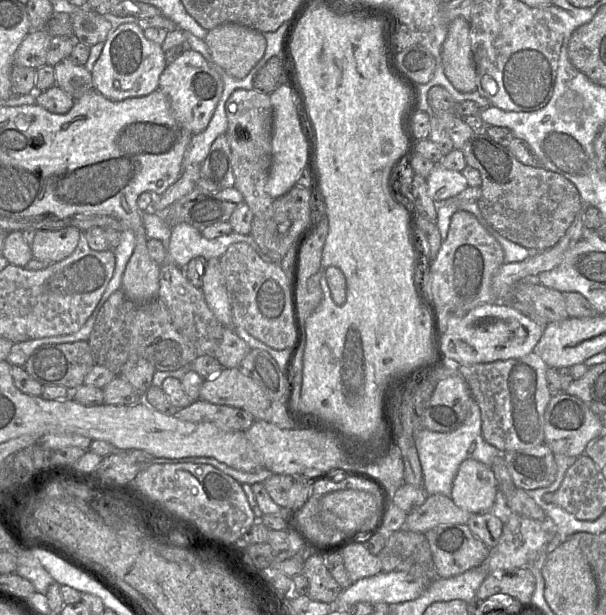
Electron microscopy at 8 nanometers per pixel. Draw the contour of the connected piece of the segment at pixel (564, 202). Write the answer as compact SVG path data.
M485 131L474 132L461 150L467 165L480 172L482 192L477 203L484 219L503 237L532 252L552 248L584 205L578 189L566 177L543 166L524 165Z

